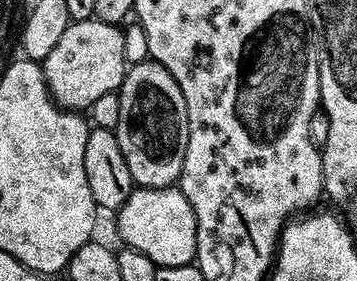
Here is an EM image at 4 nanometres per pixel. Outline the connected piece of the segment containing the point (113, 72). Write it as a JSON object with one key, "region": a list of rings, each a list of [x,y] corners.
{"region":[[[97,18],[71,22],[68,30],[64,30],[60,42],[56,42],[52,54],[48,54],[48,58],[42,64],[42,73],[46,76],[50,95],[56,103],[71,110],[88,110],[92,102],[96,102],[96,98],[109,92],[117,92],[122,86],[122,80],[126,77],[128,67],[124,54],[124,38],[125,34],[119,25],[109,24]]]}

